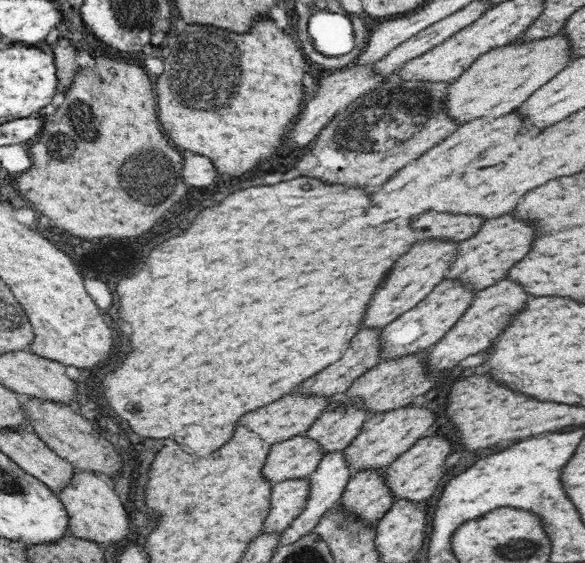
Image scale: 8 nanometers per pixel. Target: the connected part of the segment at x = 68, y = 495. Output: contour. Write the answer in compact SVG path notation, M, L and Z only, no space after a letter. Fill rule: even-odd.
M75 469L69 485L55 492L64 505L69 518L68 531L78 538L93 541L101 546L127 541L135 543L133 539L133 525L125 513L125 507L105 481L96 477L94 473Z

